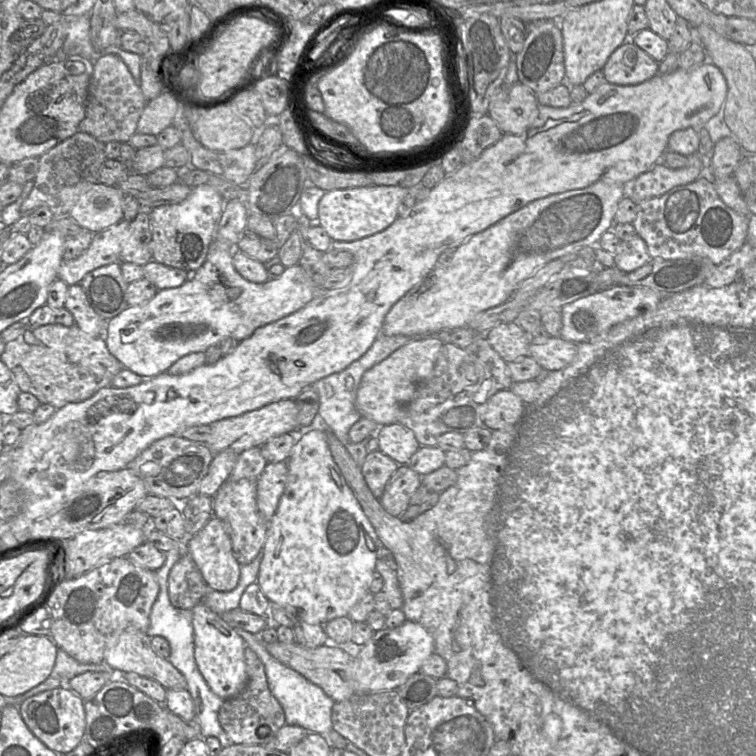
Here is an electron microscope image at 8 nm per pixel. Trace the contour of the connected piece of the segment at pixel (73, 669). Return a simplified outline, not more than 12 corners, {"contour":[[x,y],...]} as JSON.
{"contour":[[58,650],[50,677],[9,705],[60,686],[85,672],[108,671],[104,662],[83,664]]}

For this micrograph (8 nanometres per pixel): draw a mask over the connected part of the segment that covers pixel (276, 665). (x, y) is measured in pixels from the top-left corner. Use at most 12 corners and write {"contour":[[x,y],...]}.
{"contour":[[236,631],[264,665],[286,725],[327,735],[335,703],[275,659],[257,636]]}

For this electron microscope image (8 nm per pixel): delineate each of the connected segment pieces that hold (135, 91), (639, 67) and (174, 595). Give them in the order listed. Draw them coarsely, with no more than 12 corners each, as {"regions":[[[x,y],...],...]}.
{"regions":[[[121,58],[93,64],[78,131],[127,143],[147,102]],[[630,37],[602,71],[610,84],[637,85],[659,63]],[[184,551],[168,576],[171,604],[190,609],[212,591]]]}

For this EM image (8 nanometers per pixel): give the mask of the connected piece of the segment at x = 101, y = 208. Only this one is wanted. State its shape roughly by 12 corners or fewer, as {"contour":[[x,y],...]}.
{"contour":[[94,183],[68,216],[98,233],[123,220],[117,186]]}

